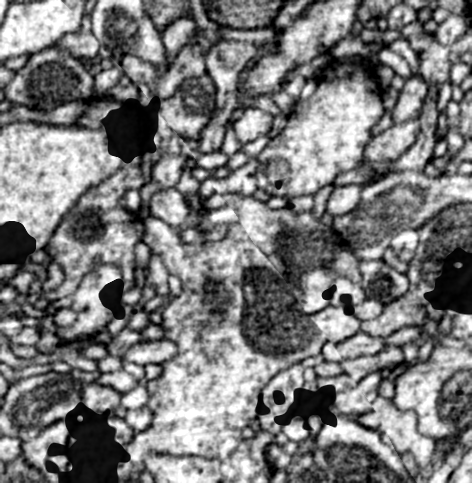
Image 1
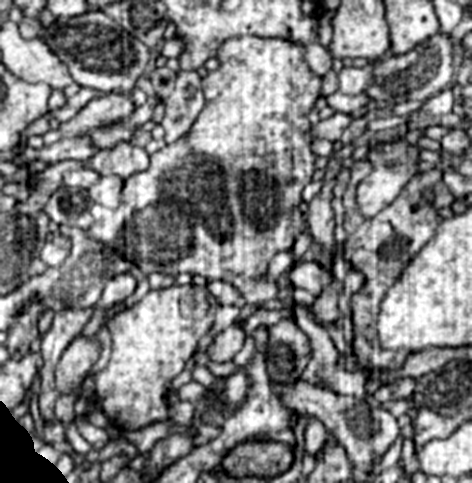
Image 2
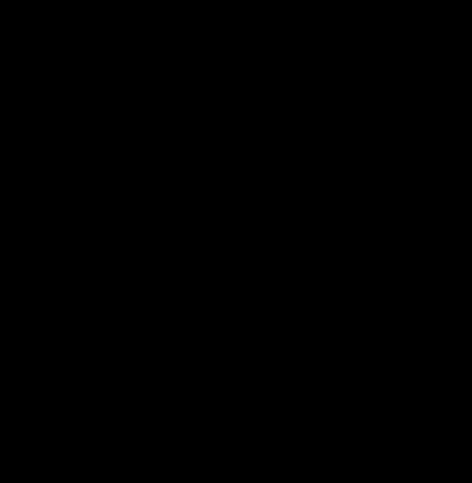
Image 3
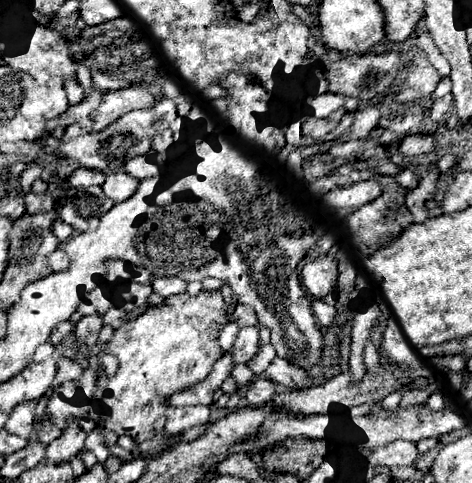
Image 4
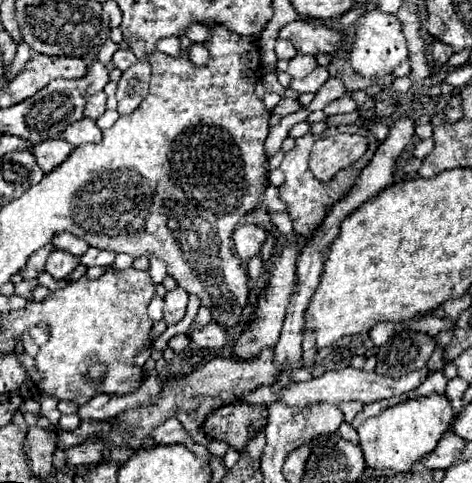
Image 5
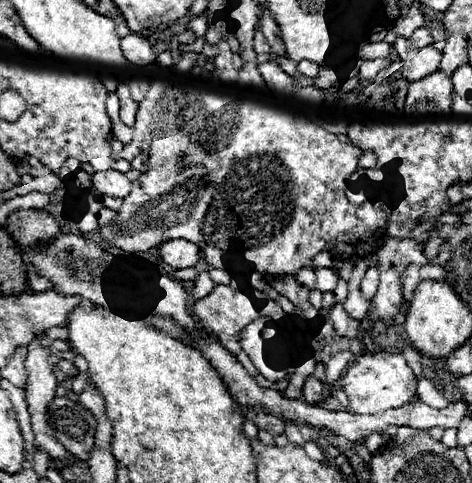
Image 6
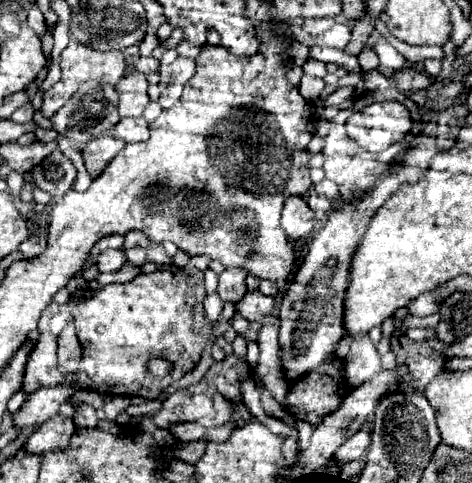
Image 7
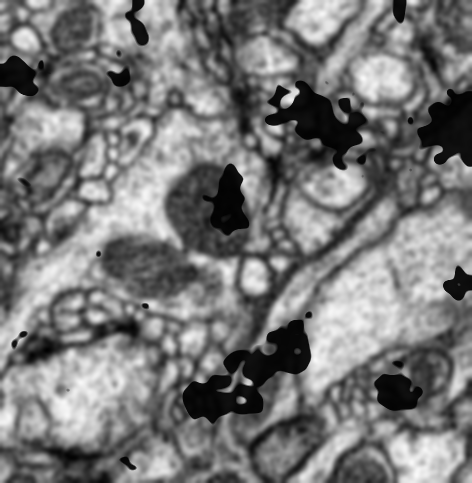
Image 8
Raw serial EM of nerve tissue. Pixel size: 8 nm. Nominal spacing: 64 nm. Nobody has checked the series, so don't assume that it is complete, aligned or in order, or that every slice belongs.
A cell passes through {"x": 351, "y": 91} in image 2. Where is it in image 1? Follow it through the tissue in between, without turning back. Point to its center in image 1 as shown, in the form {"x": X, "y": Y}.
{"x": 105, "y": 398}

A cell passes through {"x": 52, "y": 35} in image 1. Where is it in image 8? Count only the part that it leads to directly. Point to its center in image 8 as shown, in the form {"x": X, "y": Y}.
{"x": 424, "y": 463}

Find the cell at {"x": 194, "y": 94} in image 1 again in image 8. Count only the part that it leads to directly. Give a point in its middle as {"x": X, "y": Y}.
{"x": 182, "y": 216}

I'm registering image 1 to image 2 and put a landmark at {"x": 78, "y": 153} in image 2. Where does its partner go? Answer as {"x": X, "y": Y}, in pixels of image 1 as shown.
{"x": 372, "y": 336}

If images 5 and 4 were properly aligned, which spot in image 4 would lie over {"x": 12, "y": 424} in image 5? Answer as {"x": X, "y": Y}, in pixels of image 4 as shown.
{"x": 69, "y": 464}

